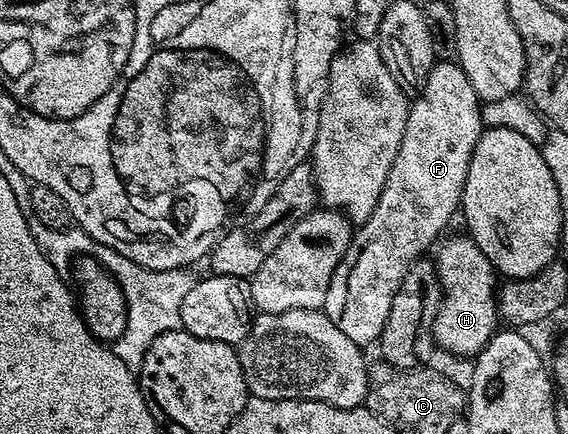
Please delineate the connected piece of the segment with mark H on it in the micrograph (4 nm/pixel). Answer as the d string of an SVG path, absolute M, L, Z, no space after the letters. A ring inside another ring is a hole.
M468 235L443 236L433 253L438 285L442 288L442 306L434 317L434 341L458 357L473 358L500 329L496 281L494 285L496 270Z

